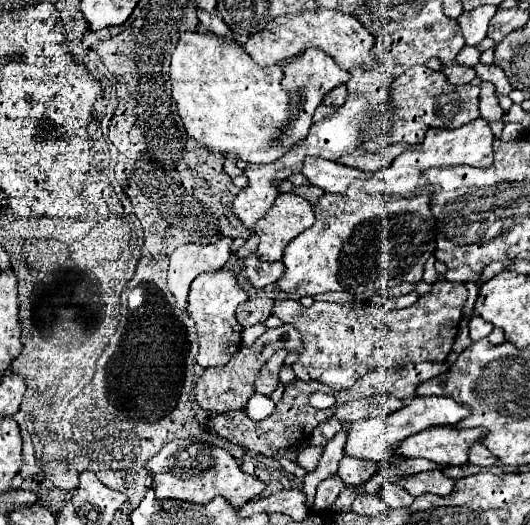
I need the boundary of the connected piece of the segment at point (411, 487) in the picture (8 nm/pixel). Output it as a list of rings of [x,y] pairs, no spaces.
[[[428,470],[428,472],[420,472],[404,478],[402,482],[398,482],[398,486],[402,486],[412,496],[422,496],[422,494],[446,496],[450,494],[454,480],[446,478],[440,470]]]

